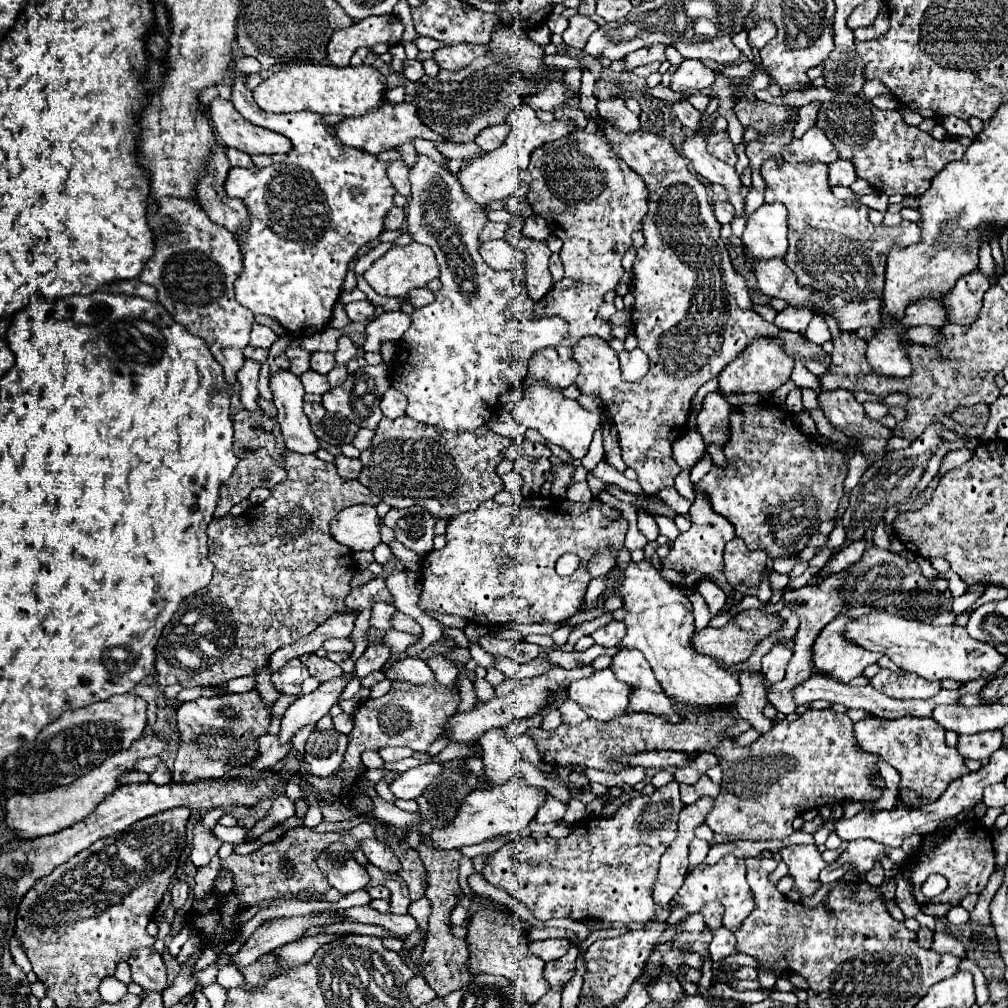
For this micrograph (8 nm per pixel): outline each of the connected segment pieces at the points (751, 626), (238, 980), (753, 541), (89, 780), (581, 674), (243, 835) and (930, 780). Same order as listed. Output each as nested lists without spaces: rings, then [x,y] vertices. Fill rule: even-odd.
[[[750,608],[750,610],[744,610],[744,612],[736,614],[722,628],[706,626],[704,630],[696,630],[696,636],[692,636],[692,644],[694,644],[692,648],[696,648],[696,652],[700,652],[704,656],[722,660],[724,664],[740,664],[740,662],[744,662],[752,654],[752,650],[756,648],[756,644],[760,640],[768,638],[780,626],[782,626],[782,620],[780,620],[778,614],[770,614],[770,612],[764,612],[764,610]]]
[[[226,964],[226,966],[220,966],[218,970],[218,978],[216,982],[222,986],[222,988],[244,988],[244,990],[256,990],[258,986],[250,986],[244,976],[242,976],[242,970],[236,966],[236,964]]]
[[[764,402],[732,406],[730,440],[724,446],[724,454],[728,468],[712,466],[698,486],[708,492],[712,508],[732,522],[736,536],[742,538],[748,548],[766,550],[774,558],[798,556],[806,548],[810,536],[818,532],[818,526],[836,516],[836,506],[844,494],[844,478],[848,472],[846,456],[830,446],[820,446],[814,438],[808,440],[778,408]]]
[[[146,734],[140,740],[136,740],[136,744],[132,744],[132,748],[108,758],[104,764],[100,764],[90,774],[78,778],[74,784],[70,784],[66,788],[54,788],[54,790],[48,790],[42,794],[32,794],[32,796],[14,794],[6,802],[6,826],[10,830],[14,830],[18,834],[18,838],[38,838],[38,836],[56,834],[64,828],[70,828],[70,824],[78,824],[80,820],[90,816],[96,810],[96,804],[100,800],[104,800],[116,788],[120,788],[122,786],[120,776],[134,772],[134,764],[138,760],[150,758],[150,756],[160,756],[164,750],[166,750],[166,742],[158,734]]]
[[[580,666],[580,668],[574,668],[574,670],[556,668],[556,670],[550,670],[550,674],[542,674],[542,676],[528,678],[528,680],[510,680],[510,678],[506,678],[502,684],[494,686],[496,696],[492,700],[488,700],[488,702],[478,700],[476,706],[470,712],[454,712],[452,716],[448,716],[442,730],[448,734],[450,742],[460,742],[460,744],[476,742],[484,732],[488,732],[492,728],[504,728],[510,722],[514,722],[516,718],[532,716],[532,714],[540,712],[542,708],[546,708],[546,704],[550,702],[554,686],[558,686],[560,682],[564,682],[564,686],[570,686],[570,682],[586,678],[592,672],[594,672],[592,666],[584,666],[584,668]]]
[[[216,826],[214,834],[222,840],[222,842],[232,842],[232,844],[240,844],[248,838],[248,832],[244,826],[234,826],[234,828],[226,828],[226,826]]]
[[[868,716],[866,720],[854,724],[854,736],[860,748],[864,748],[864,752],[880,756],[900,772],[900,784],[898,784],[900,800],[904,802],[904,806],[914,810],[930,802],[936,802],[950,786],[950,782],[968,774],[964,758],[956,752],[956,748],[948,748],[944,732],[946,730],[940,728],[936,720],[914,718],[914,716],[902,716],[894,720]]]

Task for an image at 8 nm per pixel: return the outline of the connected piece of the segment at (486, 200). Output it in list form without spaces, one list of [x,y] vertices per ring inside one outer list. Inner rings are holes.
[[[526,104],[520,106],[516,112],[512,112],[508,116],[508,122],[512,124],[512,130],[506,138],[506,142],[484,154],[484,156],[478,156],[474,160],[470,160],[460,172],[458,172],[458,182],[462,184],[464,192],[478,204],[478,206],[486,206],[494,200],[502,200],[502,198],[508,198],[520,184],[520,174],[528,168],[528,162],[530,162],[530,154],[540,148],[542,144],[546,142],[554,142],[562,136],[570,136],[572,132],[576,132],[578,128],[570,122],[570,120],[554,120],[550,124],[544,124],[536,118],[534,110],[528,108]]]

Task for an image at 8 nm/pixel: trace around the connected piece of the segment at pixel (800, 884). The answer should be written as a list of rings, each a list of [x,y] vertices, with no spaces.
[[[814,844],[806,846],[790,846],[780,852],[782,860],[788,866],[788,876],[794,878],[794,890],[800,896],[814,896],[816,890],[820,890],[818,874],[826,866],[824,860],[820,860],[820,852]]]

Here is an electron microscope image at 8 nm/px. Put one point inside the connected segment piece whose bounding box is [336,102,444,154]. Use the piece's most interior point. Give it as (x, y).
(388, 127)

